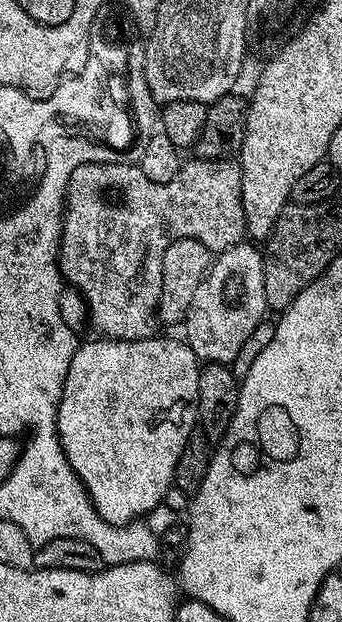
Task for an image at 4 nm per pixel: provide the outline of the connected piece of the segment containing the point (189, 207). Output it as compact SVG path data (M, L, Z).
M191 157L168 183L149 181L131 161L86 163L69 177L63 208L63 236L59 239L59 269L68 284L83 294L91 323L100 336L109 339L149 339L156 334L157 308L163 284L165 249L178 239L196 239L212 253L244 242L247 235L241 197L241 169L234 158Z

